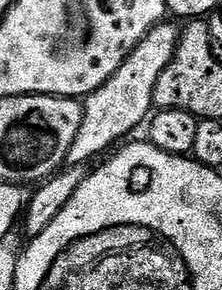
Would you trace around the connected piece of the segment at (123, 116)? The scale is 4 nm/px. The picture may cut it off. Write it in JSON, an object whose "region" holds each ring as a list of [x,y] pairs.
{"region":[[[168,24],[155,25],[138,43],[138,47],[134,47],[132,54],[122,63],[122,67],[118,67],[118,71],[114,71],[114,75],[110,75],[110,79],[106,79],[102,87],[83,98],[82,125],[68,151],[68,165],[87,166],[88,161],[95,162],[95,157],[99,153],[108,148],[111,150],[117,143],[132,135],[127,133],[134,132],[139,125],[141,128],[147,122],[154,109],[152,96],[158,83],[158,75],[162,75],[162,71],[170,63],[182,32],[179,24]]]}

